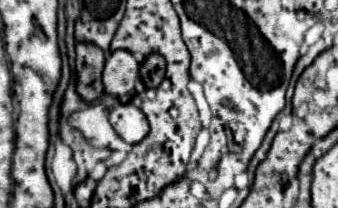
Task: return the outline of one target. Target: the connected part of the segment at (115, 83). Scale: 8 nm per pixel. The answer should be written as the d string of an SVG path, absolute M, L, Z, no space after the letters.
M126 49L112 51L104 67L104 91L114 97L132 97L134 85L140 77L140 63Z

